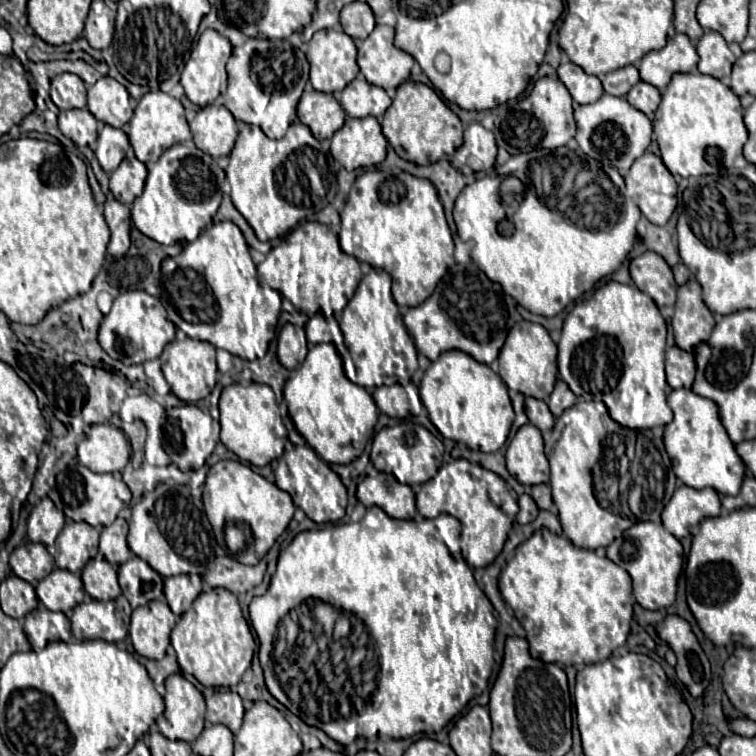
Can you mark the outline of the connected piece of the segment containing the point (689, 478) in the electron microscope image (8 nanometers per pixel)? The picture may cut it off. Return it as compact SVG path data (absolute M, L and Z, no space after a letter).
M672 390L668 406L674 412L674 420L666 426L664 444L678 480L696 490L714 488L718 494L736 496L740 492L746 466L722 426L716 402L710 402L692 390Z

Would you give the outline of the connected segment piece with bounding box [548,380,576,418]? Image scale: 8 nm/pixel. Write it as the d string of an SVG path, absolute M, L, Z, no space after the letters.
M558 380L556 386L554 386L554 392L552 392L550 400L548 400L550 412L558 418L566 408L570 408L570 406L574 406L574 404L576 404L576 396L574 396L574 392L566 386L566 382Z

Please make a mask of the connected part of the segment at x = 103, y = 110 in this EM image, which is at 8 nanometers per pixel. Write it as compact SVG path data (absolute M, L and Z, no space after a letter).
M110 76L88 86L88 110L104 124L122 128L132 118L128 90Z

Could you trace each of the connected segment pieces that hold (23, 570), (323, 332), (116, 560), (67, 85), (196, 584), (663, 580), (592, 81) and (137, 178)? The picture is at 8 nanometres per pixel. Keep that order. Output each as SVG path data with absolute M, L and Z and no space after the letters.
M24 544L10 554L10 566L14 574L26 582L38 582L54 570L54 558L44 544Z
M316 314L306 322L306 338L308 338L310 346L322 344L322 342L332 342L332 334L330 334L328 324L322 318L322 314Z
M116 518L100 534L100 552L112 566L120 566L132 556L126 544L126 536L128 536L128 524L124 518Z
M60 74L52 80L52 86L72 108L86 108L86 84L76 74Z
M178 574L178 576L164 578L164 596L174 614L184 614L192 606L200 590L202 590L202 578L196 574L192 576Z
M638 522L608 546L608 558L622 566L634 582L634 598L646 610L668 608L676 600L678 576L682 572L682 544L658 522Z
M572 62L560 64L558 76L578 104L592 104L604 94L600 80L596 76L588 76L580 66Z
M126 156L110 176L110 192L122 204L132 204L144 190L146 166L136 156Z

